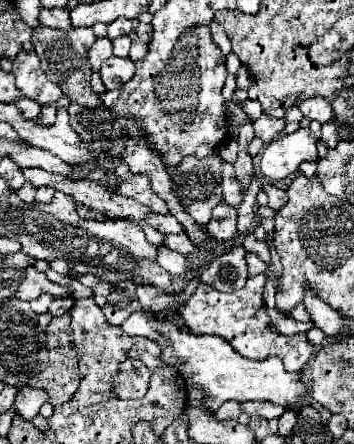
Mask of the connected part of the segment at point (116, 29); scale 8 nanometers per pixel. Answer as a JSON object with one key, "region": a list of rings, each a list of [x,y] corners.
{"region":[[[114,20],[110,26],[108,26],[108,38],[114,40],[114,38],[120,38],[120,36],[128,36],[134,28],[134,22],[132,20]]]}

